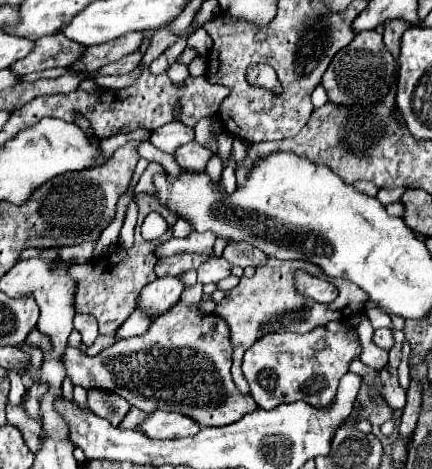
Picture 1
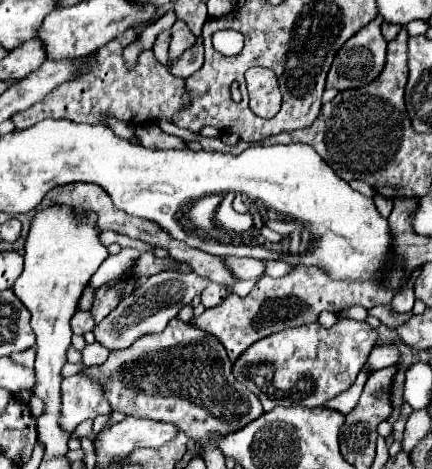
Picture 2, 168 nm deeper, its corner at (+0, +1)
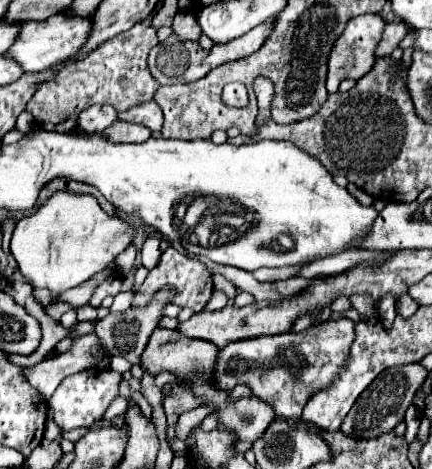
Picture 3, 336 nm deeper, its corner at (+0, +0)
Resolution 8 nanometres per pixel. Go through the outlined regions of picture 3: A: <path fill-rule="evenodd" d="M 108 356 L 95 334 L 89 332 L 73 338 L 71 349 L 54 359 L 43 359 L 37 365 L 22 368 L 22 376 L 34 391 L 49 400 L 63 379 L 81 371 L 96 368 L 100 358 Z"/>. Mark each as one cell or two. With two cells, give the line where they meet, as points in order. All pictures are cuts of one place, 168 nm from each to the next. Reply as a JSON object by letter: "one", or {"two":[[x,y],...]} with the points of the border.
{"A":"one"}

